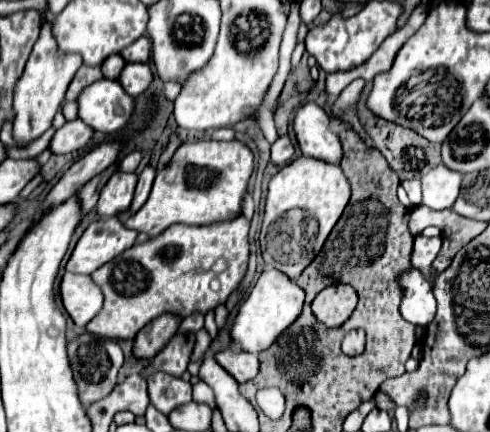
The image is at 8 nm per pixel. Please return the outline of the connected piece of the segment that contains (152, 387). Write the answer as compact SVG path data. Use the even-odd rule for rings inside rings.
M155 373L149 381L149 401L151 405L169 415L175 407L191 401L191 383L179 377L171 377L167 373Z

